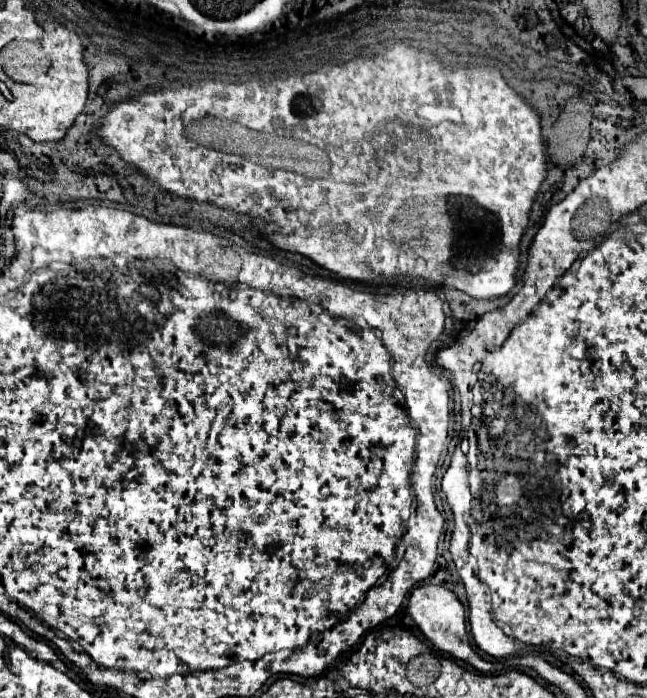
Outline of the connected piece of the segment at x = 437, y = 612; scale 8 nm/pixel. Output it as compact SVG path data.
M422 584L414 588L408 600L408 612L414 618L416 626L424 632L424 636L434 642L436 648L450 652L454 658L460 658L474 666L474 648L470 644L468 632L466 632L466 612L462 602L454 592L450 592L444 586L434 586L434 584Z

